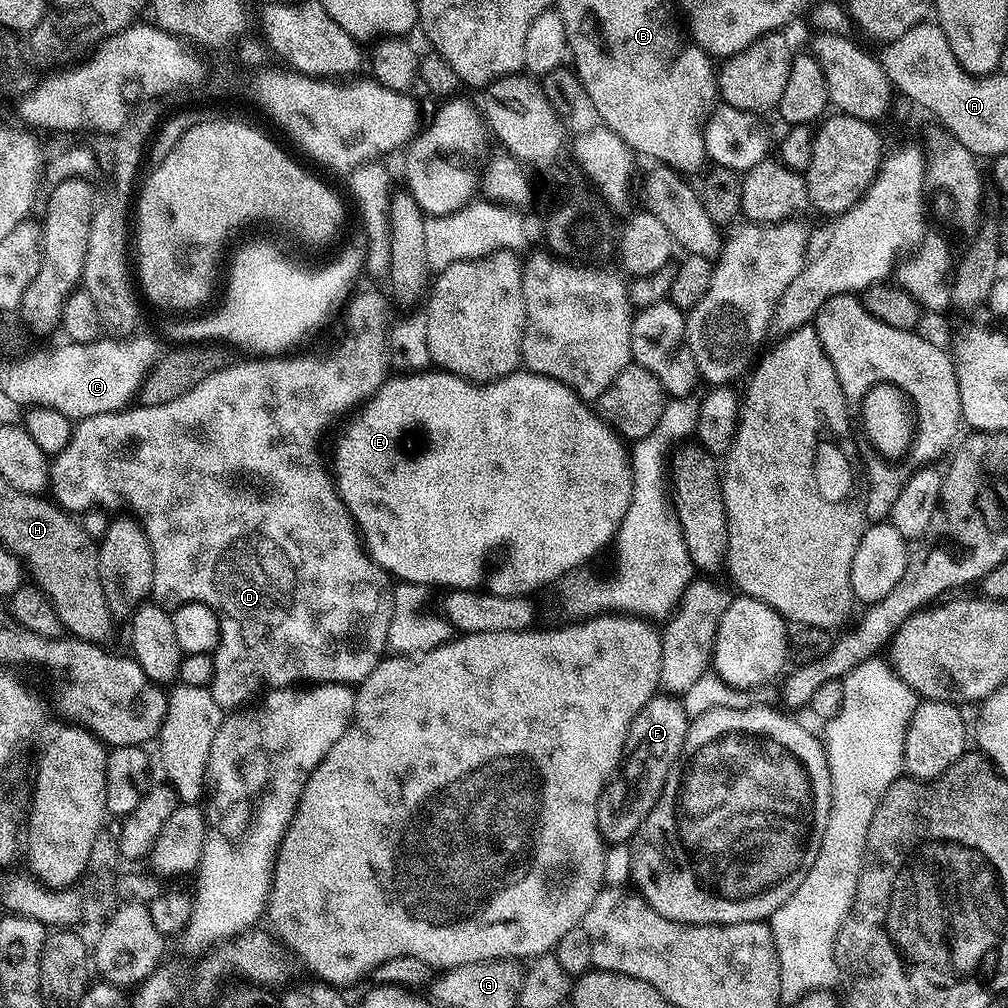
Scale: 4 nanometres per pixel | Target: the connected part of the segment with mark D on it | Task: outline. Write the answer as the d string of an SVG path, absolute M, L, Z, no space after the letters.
M360 290L348 300L342 312L343 316L344 337L337 342L336 349L328 357L285 354L271 358L246 358L242 364L231 363L219 372L211 372L202 382L172 402L134 406L123 412L107 412L79 421L73 427L69 444L50 460L50 496L65 512L83 514L89 508L97 506L113 510L112 508L124 508L127 504L134 511L140 512L138 520L148 535L150 550L154 554L151 599L155 603L175 610L179 604L198 602L214 610L220 623L220 645L212 656L214 674L210 691L221 710L239 710L251 705L257 697L273 688L300 686L305 682L309 685L359 686L374 670L374 666L378 666L378 662L386 656L388 631L392 621L394 584L388 573L382 571L365 552L356 523L352 521L351 514L336 492L333 473L325 457L324 460L320 457L320 439L339 416L347 417L355 413L364 401L370 399L384 385L384 381L389 379L388 304L382 293Z

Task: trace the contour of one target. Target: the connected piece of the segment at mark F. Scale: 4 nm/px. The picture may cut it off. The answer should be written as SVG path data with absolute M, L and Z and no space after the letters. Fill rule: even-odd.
M667 694L652 696L650 702L642 706L638 718L634 718L632 729L629 730L624 743L624 759L620 762L619 771L636 772L636 789L632 789L626 781L620 780L621 778L613 778L600 795L598 830L600 837L609 845L628 844L650 814L650 810L654 810L668 775L674 771L674 765L681 759L689 723L690 718L683 703L677 697Z

